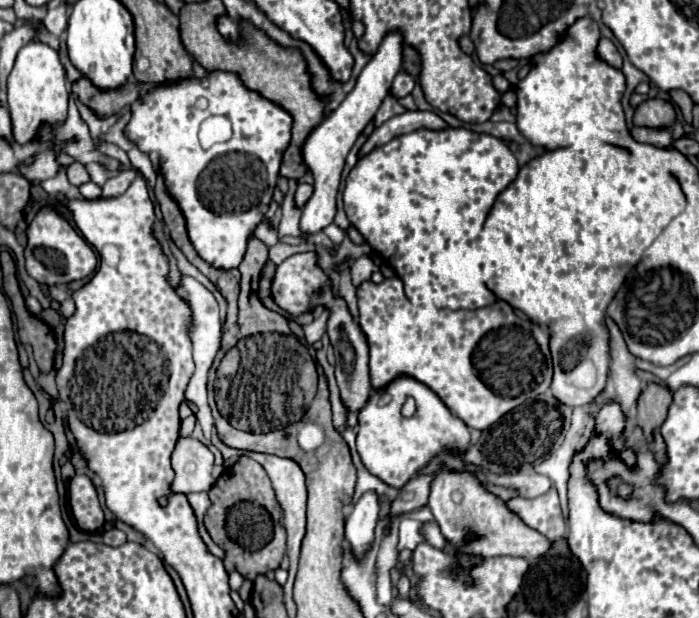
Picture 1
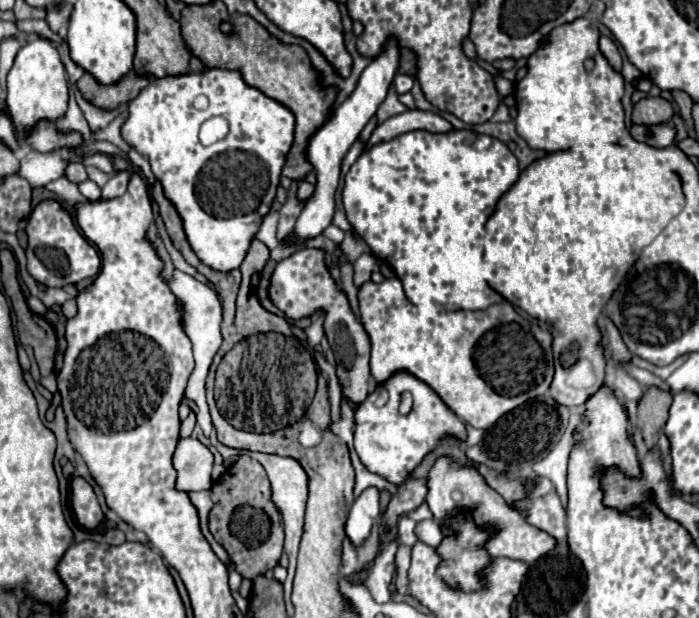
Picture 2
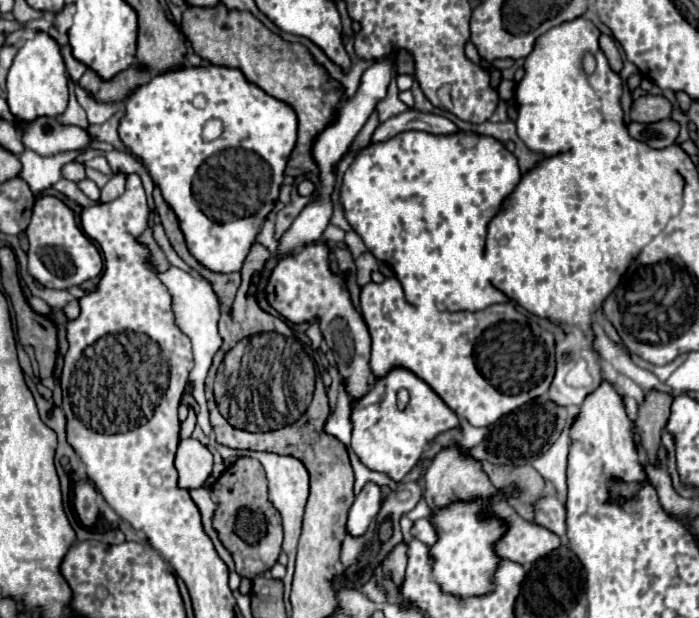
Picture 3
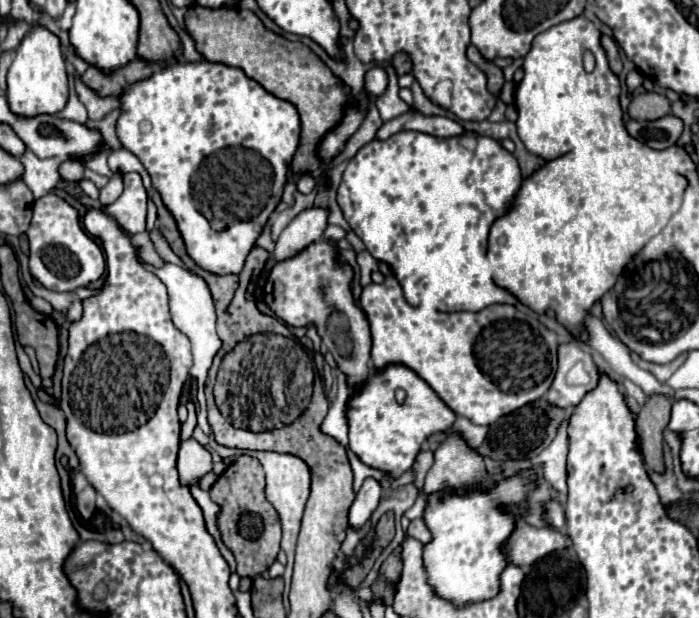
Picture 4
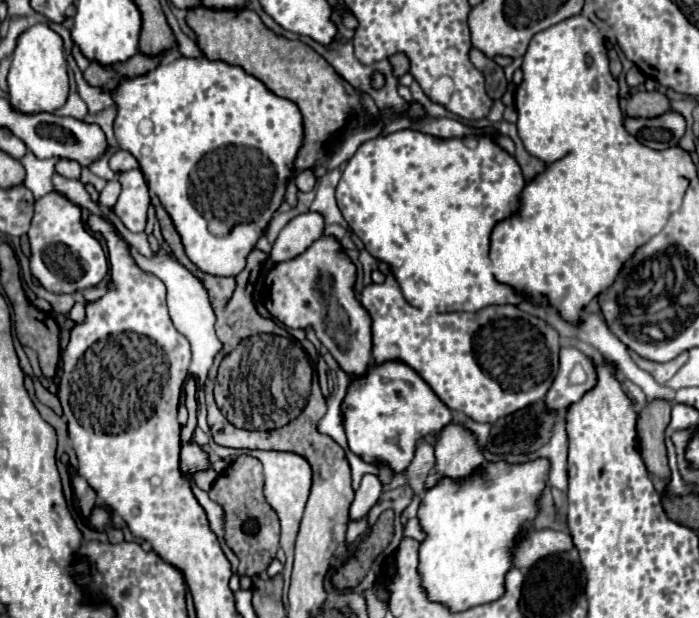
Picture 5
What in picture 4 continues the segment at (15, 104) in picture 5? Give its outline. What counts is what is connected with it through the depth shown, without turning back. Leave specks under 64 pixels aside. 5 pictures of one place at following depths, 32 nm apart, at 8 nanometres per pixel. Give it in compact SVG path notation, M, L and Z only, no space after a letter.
M34 26L32 32L20 42L14 54L14 62L8 70L8 104L18 116L58 114L68 102L68 74L66 62L60 50L60 40L42 26Z

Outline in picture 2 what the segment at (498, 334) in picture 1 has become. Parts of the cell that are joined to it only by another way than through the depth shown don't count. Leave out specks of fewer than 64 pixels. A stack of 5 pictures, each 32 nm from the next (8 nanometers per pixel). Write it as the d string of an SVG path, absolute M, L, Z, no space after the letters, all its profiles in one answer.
M388 278L382 284L374 282L362 284L358 292L358 302L360 302L360 322L368 332L372 344L370 372L374 376L374 382L384 384L396 372L408 372L418 380L426 382L444 400L444 404L468 426L490 428L500 416L524 404L532 390L536 398L550 388L554 376L554 364L550 352L552 334L548 330L546 332L540 330L534 324L534 338L532 338L532 318L518 314L516 308L506 300L500 304L492 304L486 310L448 310L436 304L414 306L404 296L400 280Z

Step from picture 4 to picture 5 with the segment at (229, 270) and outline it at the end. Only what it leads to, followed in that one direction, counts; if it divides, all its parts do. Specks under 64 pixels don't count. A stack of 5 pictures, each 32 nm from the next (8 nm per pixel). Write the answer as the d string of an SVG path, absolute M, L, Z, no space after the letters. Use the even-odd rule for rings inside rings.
M204 56L196 60L176 58L174 62L160 64L146 76L124 80L112 92L112 96L118 104L114 132L120 142L120 148L128 150L140 162L142 174L146 176L150 190L156 192L162 206L174 220L174 226L182 238L188 258L202 272L214 276L240 274L246 264L246 256L252 252L256 240L264 234L272 214L282 204L286 184L292 176L292 162L296 158L298 148L302 146L302 116L298 106L286 98L278 98L276 94L272 94L260 80L246 74L240 66L230 66L226 62L210 62ZM194 168L196 172L192 172ZM206 172L216 172L210 174L210 182L204 182L206 178L202 174ZM196 200L204 200L206 218L198 212ZM212 218L234 226L226 236L214 236L208 230L206 222Z

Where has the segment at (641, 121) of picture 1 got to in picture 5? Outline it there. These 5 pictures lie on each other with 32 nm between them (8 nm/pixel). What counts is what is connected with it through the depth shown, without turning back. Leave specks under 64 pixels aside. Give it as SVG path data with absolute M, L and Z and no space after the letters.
M638 92L626 108L626 114L632 118L656 118L664 112L670 112L670 100L660 92Z

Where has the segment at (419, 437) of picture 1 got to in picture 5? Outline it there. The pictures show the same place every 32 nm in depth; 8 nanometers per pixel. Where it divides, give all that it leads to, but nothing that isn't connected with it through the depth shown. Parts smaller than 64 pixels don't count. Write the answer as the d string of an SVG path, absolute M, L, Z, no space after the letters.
M386 362L382 366L374 366L366 376L354 378L350 382L348 394L342 404L342 414L344 414L344 428L348 436L348 446L354 454L358 454L364 462L368 464L386 464L392 468L394 474L402 474L416 452L418 442L432 434L440 432L448 424L454 422L454 416L450 408L434 394L434 390L404 362Z

